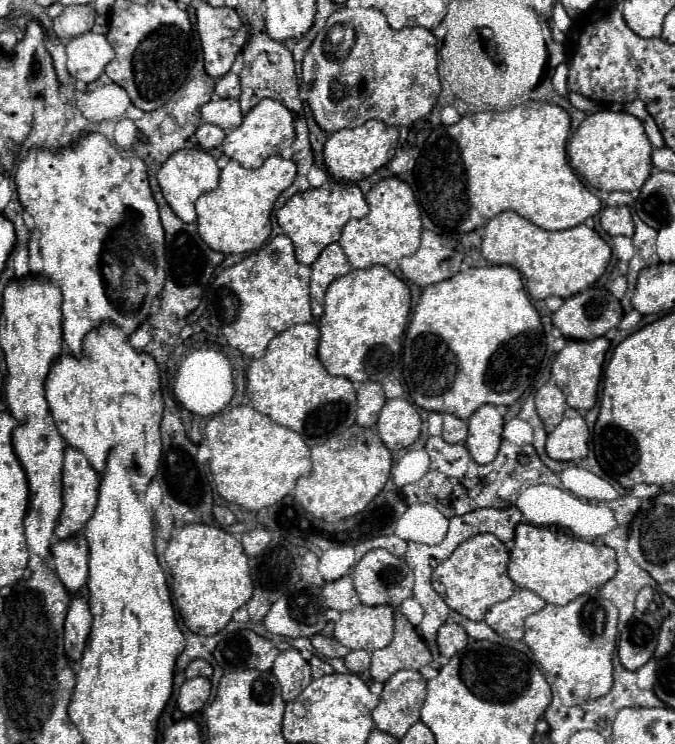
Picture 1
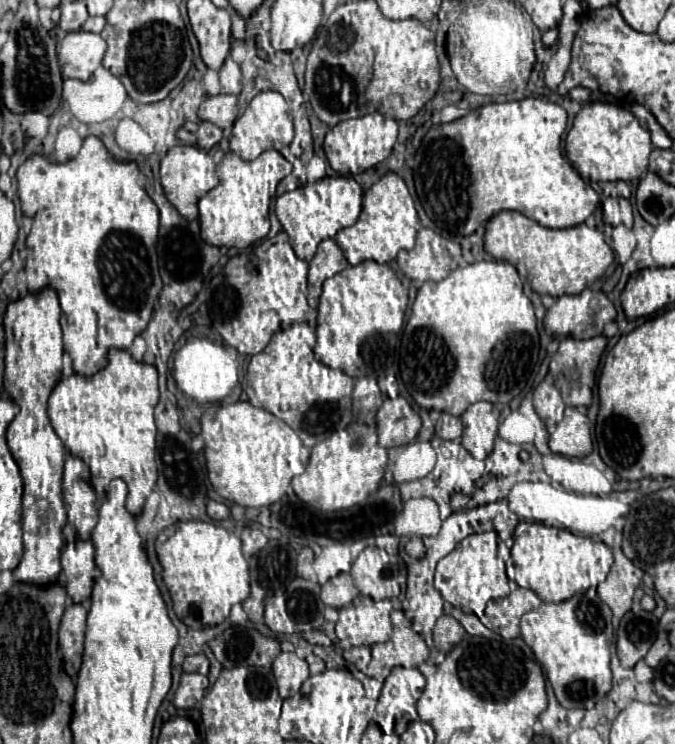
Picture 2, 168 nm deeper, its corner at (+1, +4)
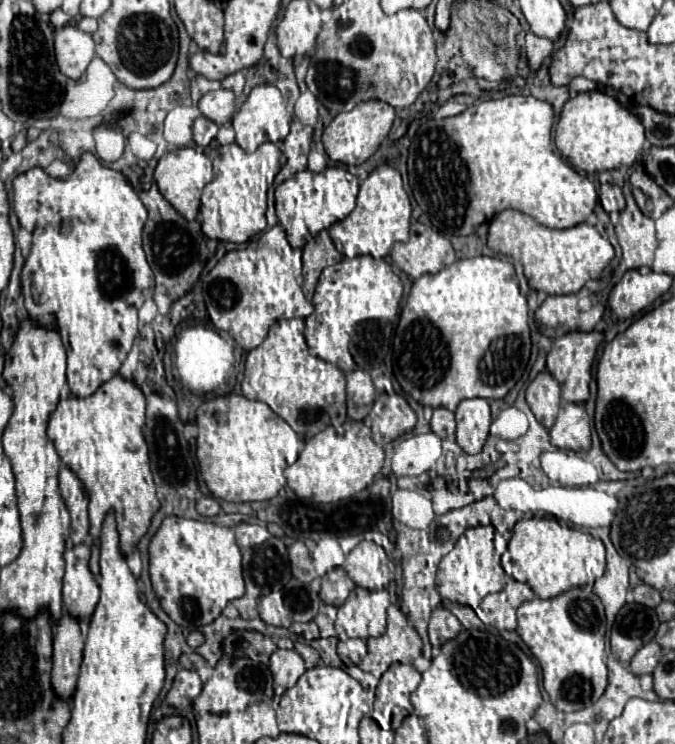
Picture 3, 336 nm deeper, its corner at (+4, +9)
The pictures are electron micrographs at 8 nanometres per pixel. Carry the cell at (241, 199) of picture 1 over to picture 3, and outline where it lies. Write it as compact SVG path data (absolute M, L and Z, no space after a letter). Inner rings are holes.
M271 141L259 145L257 151L247 153L237 143L221 145L213 153L215 179L205 185L201 197L201 227L211 239L223 242L245 243L265 229L267 211L267 189L275 175L283 167L285 157L279 147Z

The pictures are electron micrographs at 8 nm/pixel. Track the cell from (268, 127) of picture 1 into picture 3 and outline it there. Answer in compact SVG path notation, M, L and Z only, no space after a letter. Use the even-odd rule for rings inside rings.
M257 85L251 89L247 101L241 105L241 109L235 113L233 117L233 129L235 129L235 143L245 149L247 153L255 151L261 143L265 141L281 141L287 137L289 133L289 123L291 123L291 115L287 113L285 107L285 97L281 95L279 89L275 89L275 85Z

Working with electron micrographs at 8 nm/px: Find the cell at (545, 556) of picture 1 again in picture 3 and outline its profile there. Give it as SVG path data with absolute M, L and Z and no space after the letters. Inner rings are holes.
M553 516L541 519L521 519L513 527L507 551L501 557L501 565L507 575L527 583L537 597L557 597L559 593L594 582L605 571L605 547L601 539L595 539L587 531L562 523Z

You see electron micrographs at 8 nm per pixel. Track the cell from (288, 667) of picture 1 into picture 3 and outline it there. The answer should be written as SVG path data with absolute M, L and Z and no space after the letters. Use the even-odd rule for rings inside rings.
M277 649L271 655L269 669L273 673L273 689L275 689L275 701L277 701L283 695L283 691L293 687L297 679L305 673L305 663L297 651Z

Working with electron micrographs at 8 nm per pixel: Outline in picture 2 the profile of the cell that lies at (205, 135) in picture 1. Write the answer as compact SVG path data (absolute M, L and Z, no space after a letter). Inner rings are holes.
M200 122L196 138L198 138L200 148L210 150L212 146L216 146L222 140L222 130L218 126L214 126L212 122Z

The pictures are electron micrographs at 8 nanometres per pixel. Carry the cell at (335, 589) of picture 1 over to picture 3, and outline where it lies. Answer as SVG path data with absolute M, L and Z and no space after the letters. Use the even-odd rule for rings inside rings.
M339 567L339 569L331 569L331 573L325 573L321 577L321 599L327 605L343 605L343 601L347 599L347 595L351 593L351 589L355 587L355 583L347 577L347 573Z

